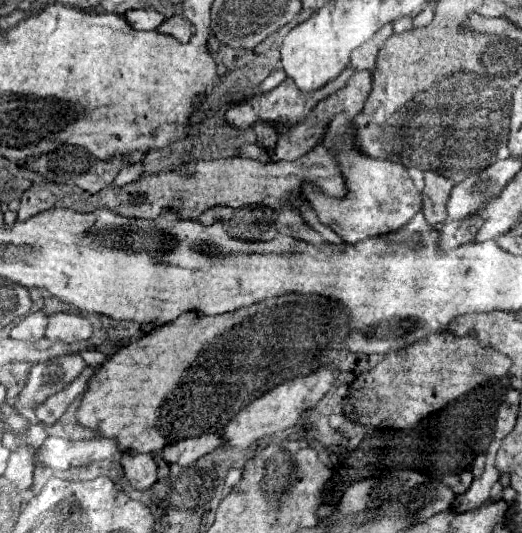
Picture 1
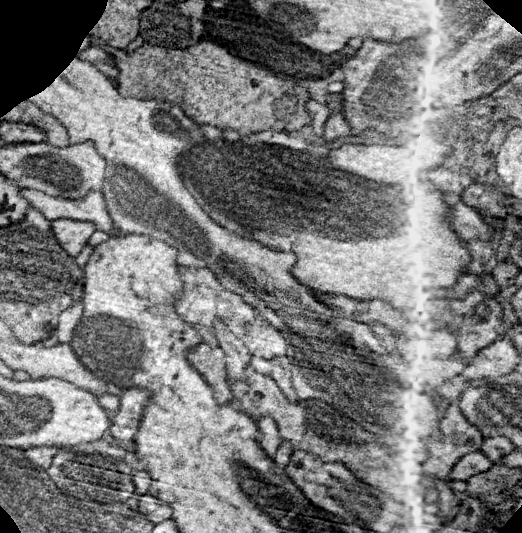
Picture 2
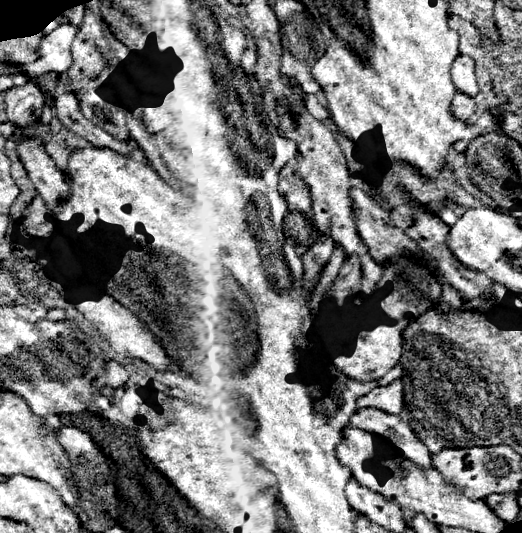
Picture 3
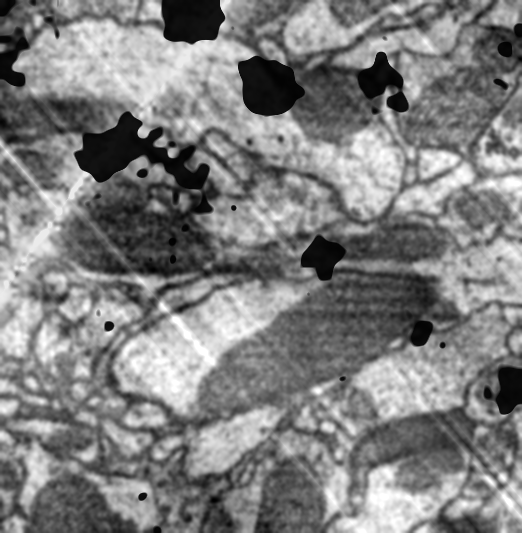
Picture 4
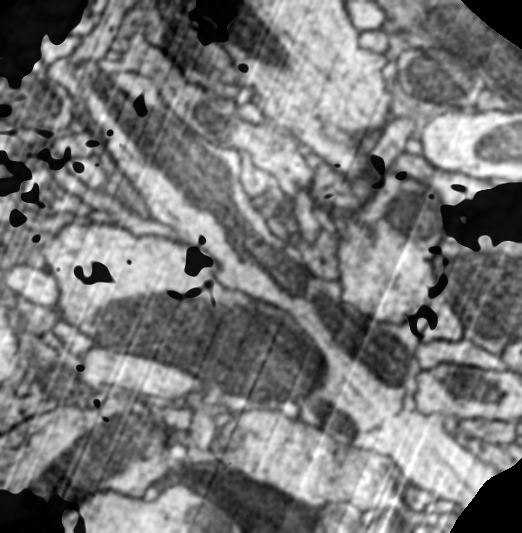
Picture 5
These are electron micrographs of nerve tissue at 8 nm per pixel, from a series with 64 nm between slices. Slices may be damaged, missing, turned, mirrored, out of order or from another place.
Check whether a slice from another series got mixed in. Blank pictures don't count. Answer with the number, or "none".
none

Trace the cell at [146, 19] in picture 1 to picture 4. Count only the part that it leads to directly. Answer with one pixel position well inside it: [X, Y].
[152, 11]

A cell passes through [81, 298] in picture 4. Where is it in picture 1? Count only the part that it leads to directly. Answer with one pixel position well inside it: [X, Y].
[66, 327]

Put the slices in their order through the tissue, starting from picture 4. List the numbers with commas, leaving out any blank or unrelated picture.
4, 2, 5, 3, 1

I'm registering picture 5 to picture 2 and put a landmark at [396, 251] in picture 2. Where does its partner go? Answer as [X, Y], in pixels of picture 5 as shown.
[129, 286]

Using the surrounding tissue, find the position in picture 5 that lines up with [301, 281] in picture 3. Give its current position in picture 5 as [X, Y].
[311, 270]

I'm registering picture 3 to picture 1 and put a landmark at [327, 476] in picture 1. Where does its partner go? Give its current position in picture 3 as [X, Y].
[82, 403]

